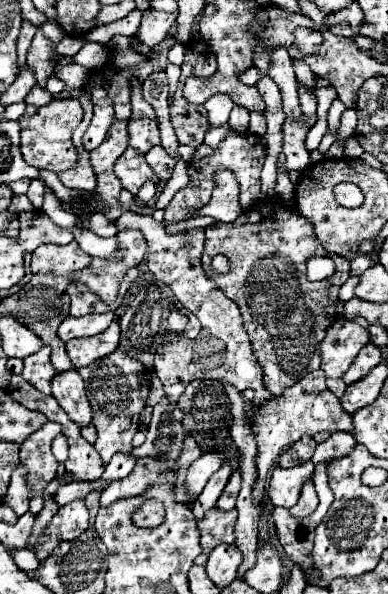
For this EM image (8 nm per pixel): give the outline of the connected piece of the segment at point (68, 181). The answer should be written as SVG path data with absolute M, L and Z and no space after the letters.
M83 89L79 95L79 101L85 109L85 117L79 123L79 127L73 131L73 145L79 153L79 163L75 167L71 167L69 171L59 173L59 179L65 187L69 189L83 189L83 191L95 191L97 187L97 175L93 173L93 165L89 165L89 151L83 147L83 133L87 131L87 125L91 121L91 99L89 99L89 91Z

